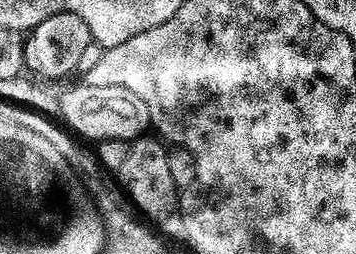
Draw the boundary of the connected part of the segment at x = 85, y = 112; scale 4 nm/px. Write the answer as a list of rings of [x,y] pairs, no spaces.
[[[78,82],[78,87],[69,87],[62,95],[59,95],[59,115],[62,115],[64,126],[74,136],[82,140],[93,139],[127,139],[134,140],[144,136],[150,130],[149,106],[131,89],[122,87],[108,87],[107,85],[91,85],[90,83]]]

